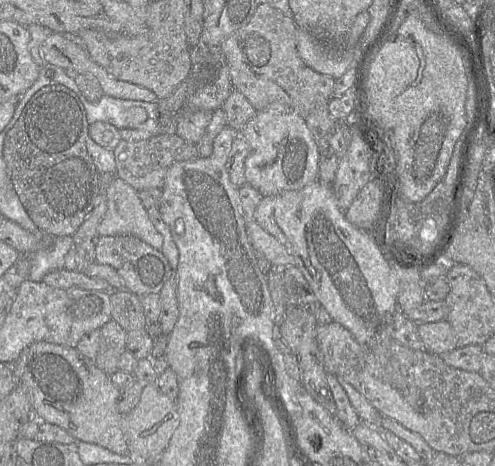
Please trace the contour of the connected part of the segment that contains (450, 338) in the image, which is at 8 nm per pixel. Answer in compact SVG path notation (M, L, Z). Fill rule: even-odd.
M448 321L418 323L417 330L430 353L443 355L458 347L456 334Z

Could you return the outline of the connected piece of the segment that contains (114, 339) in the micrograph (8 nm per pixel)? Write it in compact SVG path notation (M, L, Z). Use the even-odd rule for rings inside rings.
M113 319L104 324L100 331L100 347L94 363L111 376L119 371L119 358L126 350L128 332Z

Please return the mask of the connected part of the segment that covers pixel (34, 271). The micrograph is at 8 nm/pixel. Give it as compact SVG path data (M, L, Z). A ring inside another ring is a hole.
M72 236L51 237L51 238L53 239L50 245L41 247L31 255L21 255L21 256L29 256L30 259L29 279L31 279L34 282L42 282L43 277L47 273L54 270L63 269L65 262L65 255L71 248L73 248Z

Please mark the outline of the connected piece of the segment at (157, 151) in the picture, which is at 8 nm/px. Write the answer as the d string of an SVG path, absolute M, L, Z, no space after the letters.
M176 133L158 134L138 142L120 140L113 153L116 164L116 176L137 192L150 189L162 190L166 174L173 164L192 161L199 157L196 145L186 142Z

